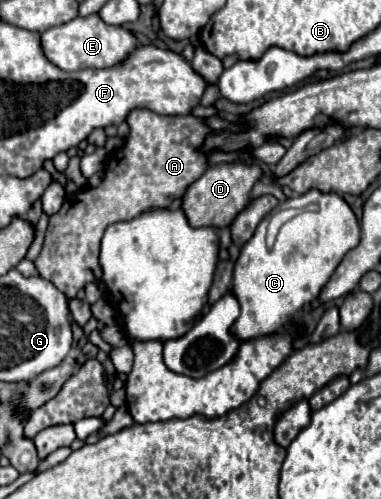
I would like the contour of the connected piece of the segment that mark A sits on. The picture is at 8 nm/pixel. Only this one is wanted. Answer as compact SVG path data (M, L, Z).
M138 108L138 110L130 112L128 124L130 124L130 134L126 138L126 144L120 150L120 154L110 154L102 184L98 188L86 188L74 196L66 196L60 212L50 216L50 220L48 220L44 248L34 264L38 268L38 274L42 278L50 280L62 294L66 294L66 298L74 298L78 294L78 290L84 288L84 284L98 282L98 278L100 278L100 266L98 266L100 240L102 240L104 230L110 224L130 220L152 208L166 208L166 198L170 198L170 200L182 198L186 188L192 182L196 182L206 170L208 154L204 154L200 150L200 146L202 146L206 134L212 132L212 128L208 128L202 118L196 118L192 114L160 116L152 110Z

